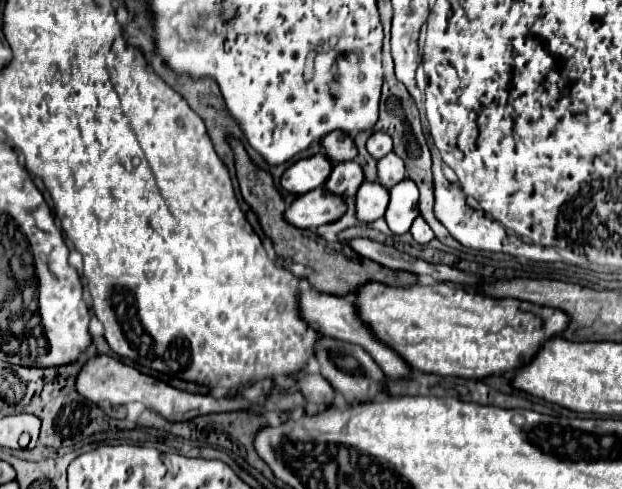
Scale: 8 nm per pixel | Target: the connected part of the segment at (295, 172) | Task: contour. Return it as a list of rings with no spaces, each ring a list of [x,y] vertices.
[[[324,154],[294,162],[280,178],[280,186],[292,194],[306,194],[322,186],[332,170],[332,162]]]

